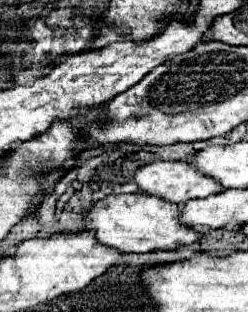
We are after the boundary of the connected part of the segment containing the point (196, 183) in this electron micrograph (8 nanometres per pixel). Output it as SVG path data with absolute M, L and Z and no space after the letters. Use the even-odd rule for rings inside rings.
M151 162L135 170L139 192L183 204L191 198L205 198L225 188L207 176L201 176L187 162Z

